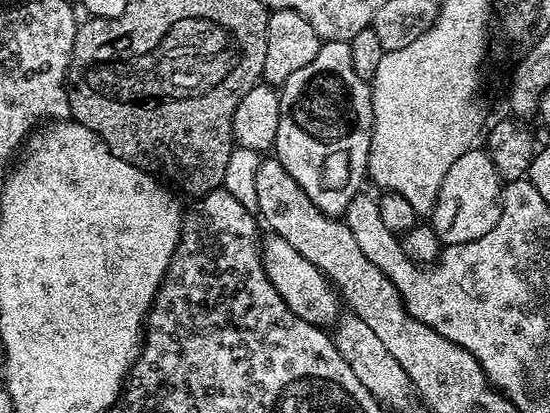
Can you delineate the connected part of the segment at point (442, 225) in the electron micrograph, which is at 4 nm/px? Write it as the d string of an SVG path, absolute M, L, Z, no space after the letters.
M482 147L469 149L448 167L434 209L428 215L428 223L443 246L472 243L472 239L480 239L480 235L488 235L488 231L496 227L502 214L503 184L504 178L498 174L496 163L492 163L489 152Z

